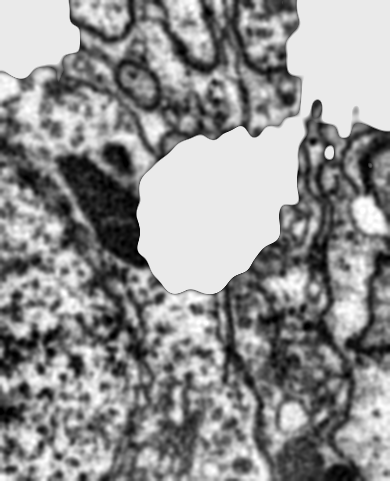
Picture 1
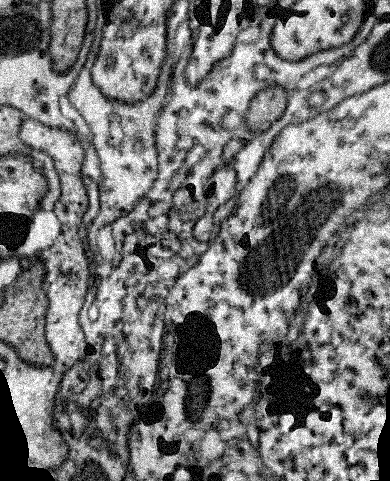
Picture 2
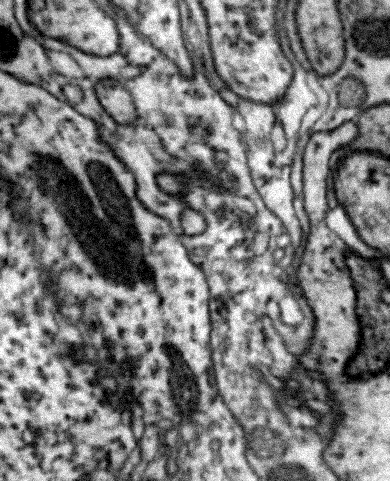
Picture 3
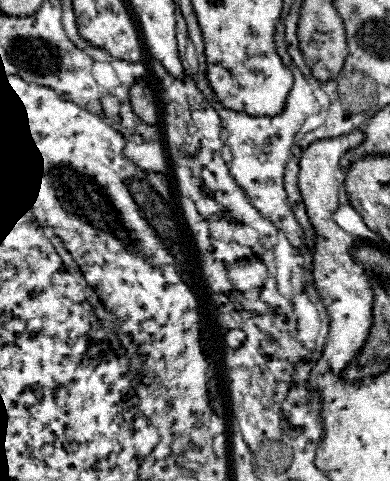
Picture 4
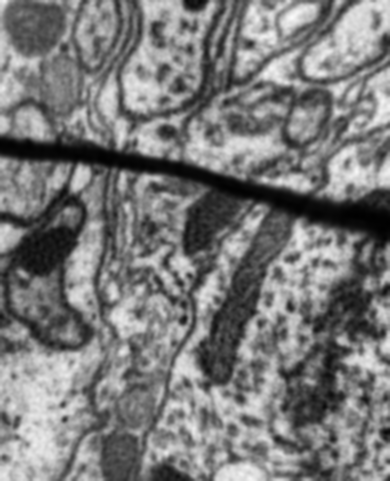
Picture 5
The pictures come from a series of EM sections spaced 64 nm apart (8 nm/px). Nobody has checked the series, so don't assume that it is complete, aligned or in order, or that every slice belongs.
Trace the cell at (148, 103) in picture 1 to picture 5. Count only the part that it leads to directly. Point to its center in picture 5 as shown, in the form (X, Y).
(303, 124)

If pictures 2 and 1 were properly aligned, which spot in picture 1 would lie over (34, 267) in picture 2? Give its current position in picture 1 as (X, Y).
(381, 249)

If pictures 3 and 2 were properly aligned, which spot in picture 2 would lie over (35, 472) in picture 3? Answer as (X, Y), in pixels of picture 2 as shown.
(362, 474)

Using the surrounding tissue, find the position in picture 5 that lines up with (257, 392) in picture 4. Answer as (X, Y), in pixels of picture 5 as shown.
(151, 336)

